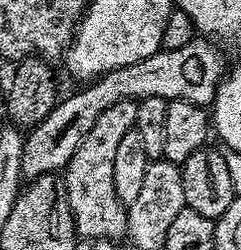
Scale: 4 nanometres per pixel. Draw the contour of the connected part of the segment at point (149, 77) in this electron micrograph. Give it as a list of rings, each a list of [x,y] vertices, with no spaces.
[[[192,40],[189,44],[185,44],[185,48],[176,50],[160,48],[153,56],[149,56],[137,64],[108,70],[106,74],[88,81],[84,85],[87,86],[84,90],[79,90],[76,94],[69,95],[68,98],[60,97],[49,112],[49,116],[45,116],[45,120],[30,127],[29,133],[26,135],[21,152],[22,177],[30,180],[42,174],[54,174],[62,171],[69,164],[73,152],[77,152],[81,140],[85,140],[85,136],[89,136],[89,128],[93,128],[93,124],[97,124],[97,116],[101,116],[101,112],[105,112],[105,108],[113,108],[113,104],[118,102],[130,102],[147,97],[163,97],[177,102],[192,102],[204,108],[210,107],[214,103],[215,93],[225,73],[225,62],[223,66],[223,58],[219,53],[221,53],[220,47],[207,40]]]

